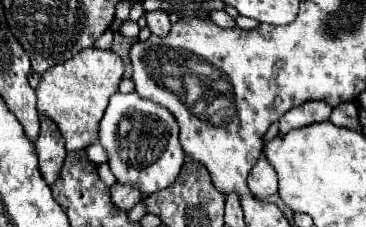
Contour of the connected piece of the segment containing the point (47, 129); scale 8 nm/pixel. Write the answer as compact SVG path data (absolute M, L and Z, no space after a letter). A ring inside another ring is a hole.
M39 115L41 119L41 129L39 129L39 137L35 141L35 149L39 155L39 171L43 175L43 179L47 181L47 185L53 185L55 179L59 177L59 169L65 161L65 145L63 145L63 137L59 133L59 129L55 127L55 123L51 123L51 119Z

